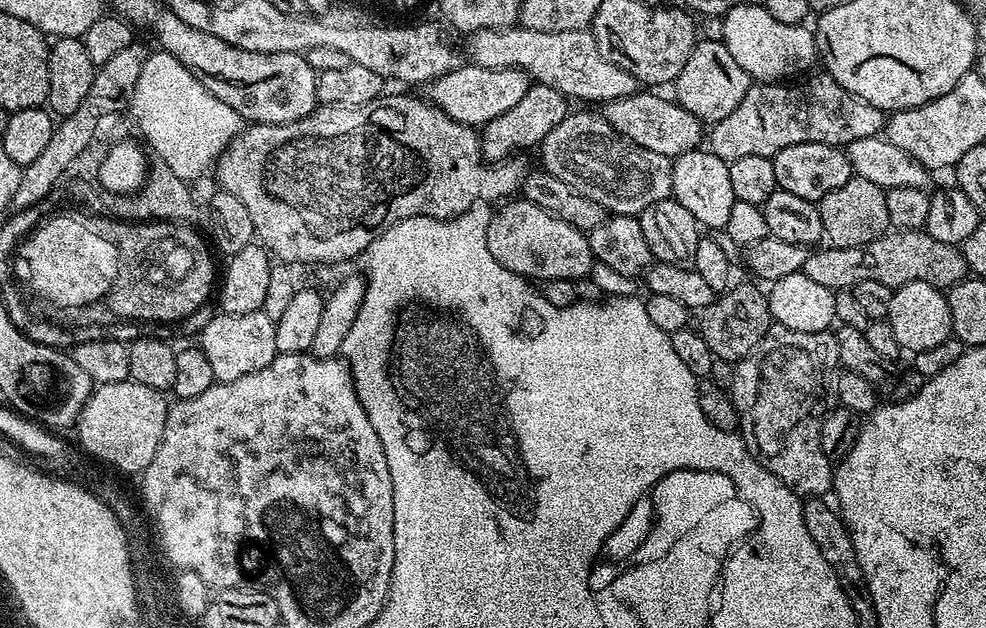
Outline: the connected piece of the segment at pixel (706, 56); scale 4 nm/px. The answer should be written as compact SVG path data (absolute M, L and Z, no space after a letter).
M701 39L690 54L686 66L682 66L682 74L678 74L678 78L674 81L674 89L676 88L674 99L702 122L714 125L722 118L726 118L726 114L731 114L734 106L742 102L742 98L746 98L753 83L746 70L742 70L742 66L734 62L730 50L726 50L724 43L719 39Z

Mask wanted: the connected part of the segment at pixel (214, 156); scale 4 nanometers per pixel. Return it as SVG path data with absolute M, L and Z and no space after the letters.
M156 50L145 59L131 112L141 134L148 139L147 147L160 155L159 163L170 166L178 178L189 182L195 182L203 172L213 171L216 161L242 127L238 113L230 110L226 102L214 98L178 58L163 50Z

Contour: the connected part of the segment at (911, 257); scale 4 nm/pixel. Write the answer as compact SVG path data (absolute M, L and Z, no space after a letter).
M889 230L874 242L866 242L862 246L820 246L809 251L802 271L806 278L818 282L818 286L833 290L852 290L862 282L880 282L893 290L910 282L926 282L947 290L969 275L963 251L957 245L938 242L938 238L926 230Z

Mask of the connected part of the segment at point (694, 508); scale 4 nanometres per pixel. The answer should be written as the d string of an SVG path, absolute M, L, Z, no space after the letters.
M678 470L677 472L667 472L663 478L656 483L655 488L650 492L650 504L655 509L655 520L653 522L653 533L644 545L640 547L641 554L638 561L647 558L648 561L657 561L662 558L671 549L666 544L670 544L670 536L678 530L686 530L686 534L692 534L704 524L705 520L716 508L727 503L735 503L740 500L740 491L734 486L734 482L730 482L730 478L721 472L707 472L706 470Z

